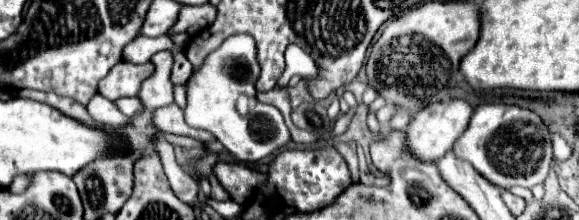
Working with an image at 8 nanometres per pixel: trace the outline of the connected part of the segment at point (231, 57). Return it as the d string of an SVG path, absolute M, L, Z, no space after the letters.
M240 34L224 40L218 50L210 52L202 68L190 76L186 86L186 122L192 128L202 128L214 134L218 142L222 142L224 148L240 162L260 162L262 158L280 152L292 142L282 112L270 104L262 104L256 100L252 74L260 74L260 66L256 66L256 46L252 42L252 36Z

